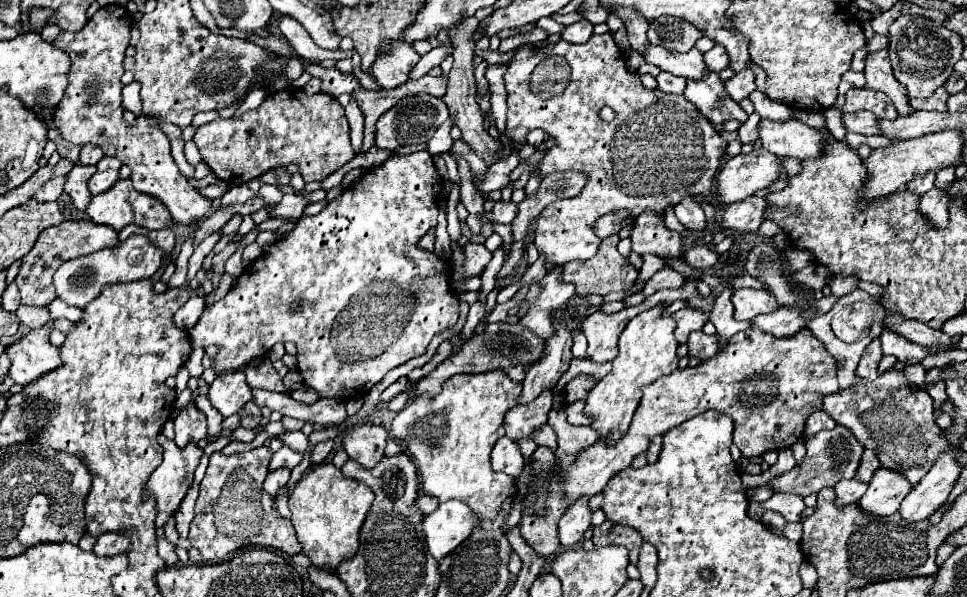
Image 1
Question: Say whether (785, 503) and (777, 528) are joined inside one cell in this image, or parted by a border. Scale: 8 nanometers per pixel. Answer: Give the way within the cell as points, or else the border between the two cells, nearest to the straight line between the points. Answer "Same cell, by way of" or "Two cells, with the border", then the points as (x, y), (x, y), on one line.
Two cells, with the border (762, 514), (766, 513), (767, 511), (779, 512), (787, 520), (787, 522)

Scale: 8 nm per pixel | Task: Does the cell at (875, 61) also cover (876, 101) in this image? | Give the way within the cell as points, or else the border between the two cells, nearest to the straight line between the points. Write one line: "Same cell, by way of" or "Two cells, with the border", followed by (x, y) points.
Two cells, with the border (865, 87), (886, 94), (899, 115)

